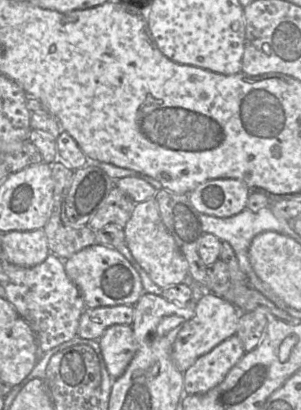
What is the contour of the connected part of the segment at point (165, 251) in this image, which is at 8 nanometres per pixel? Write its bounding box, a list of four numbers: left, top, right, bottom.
[123,197,188,289]

